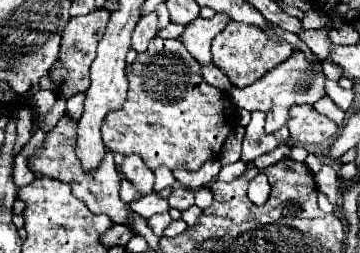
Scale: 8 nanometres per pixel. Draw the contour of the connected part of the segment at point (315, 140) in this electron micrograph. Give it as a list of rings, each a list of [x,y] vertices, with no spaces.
[[[311,104],[293,106],[289,110],[289,140],[295,146],[315,146],[325,140],[331,140],[339,126],[327,116],[319,114]]]

